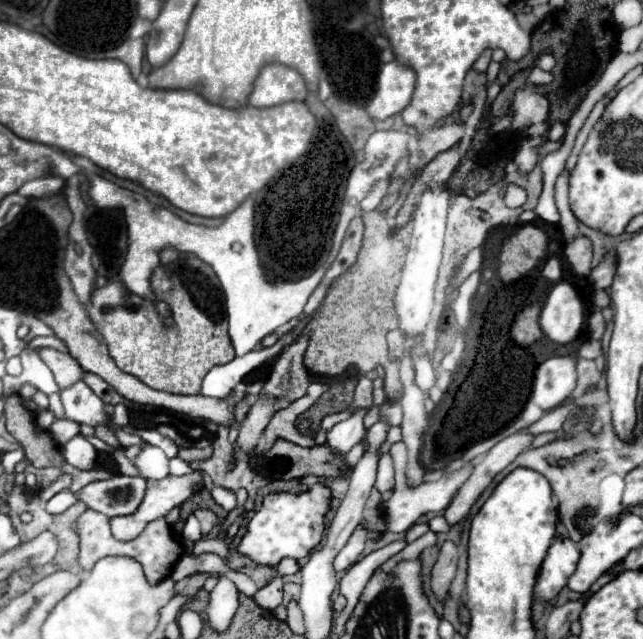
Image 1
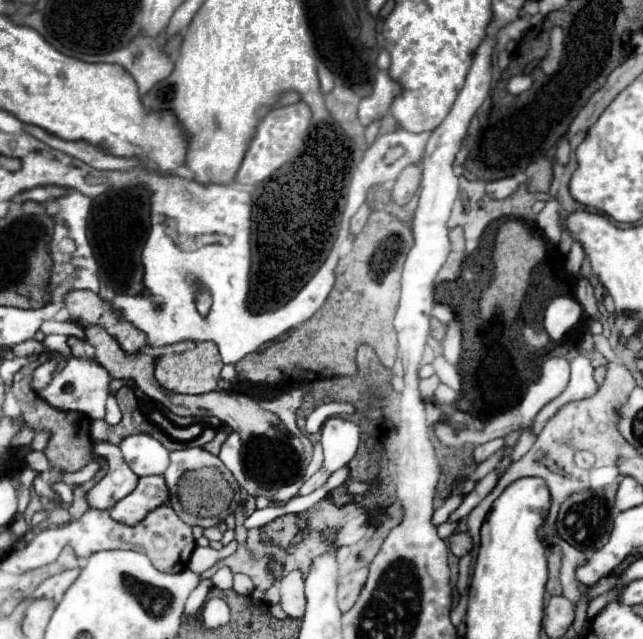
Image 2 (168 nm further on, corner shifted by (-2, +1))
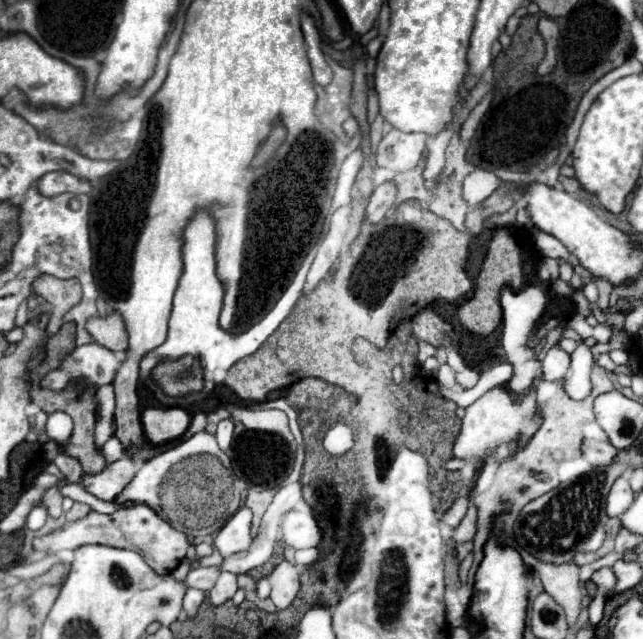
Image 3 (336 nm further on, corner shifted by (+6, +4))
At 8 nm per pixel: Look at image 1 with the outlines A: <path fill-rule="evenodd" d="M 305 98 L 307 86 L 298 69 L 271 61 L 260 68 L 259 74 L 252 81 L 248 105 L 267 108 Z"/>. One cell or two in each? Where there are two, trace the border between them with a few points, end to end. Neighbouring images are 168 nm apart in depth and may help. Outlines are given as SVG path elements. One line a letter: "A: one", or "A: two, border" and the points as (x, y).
A: one

